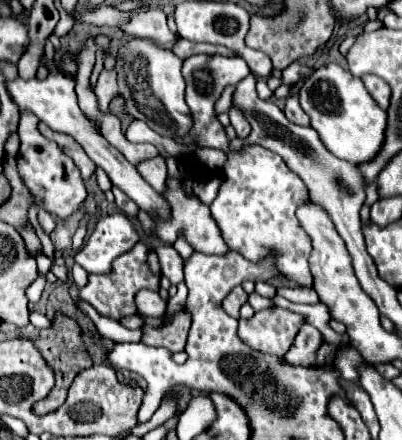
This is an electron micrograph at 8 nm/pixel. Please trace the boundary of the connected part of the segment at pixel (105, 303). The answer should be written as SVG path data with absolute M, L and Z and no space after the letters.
M139 240L135 244L135 248L131 248L131 252L125 252L123 256L119 256L113 262L111 272L107 272L103 276L89 274L89 282L87 282L87 286L81 288L81 296L85 298L85 302L95 306L99 314L119 320L123 316L139 314L135 300L133 300L135 292L141 288L159 288L159 280L161 280L161 268L159 268L157 252L145 240Z

